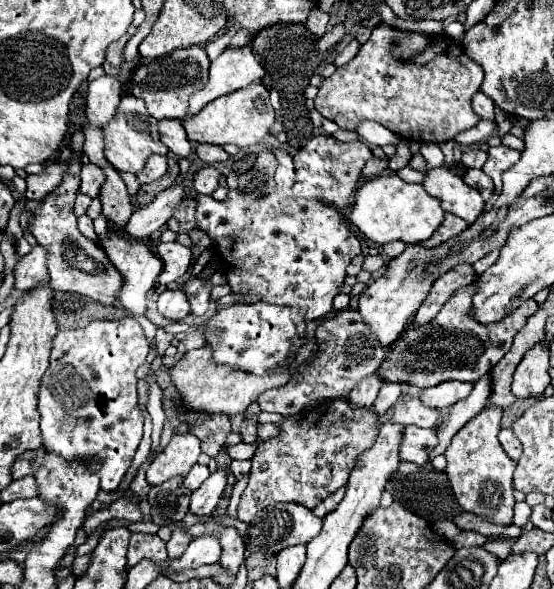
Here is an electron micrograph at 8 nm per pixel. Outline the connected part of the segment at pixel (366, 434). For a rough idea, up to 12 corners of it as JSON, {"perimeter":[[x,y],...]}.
{"perimeter":[[339,397],[275,425],[237,519],[313,509],[375,443],[373,409]]}

